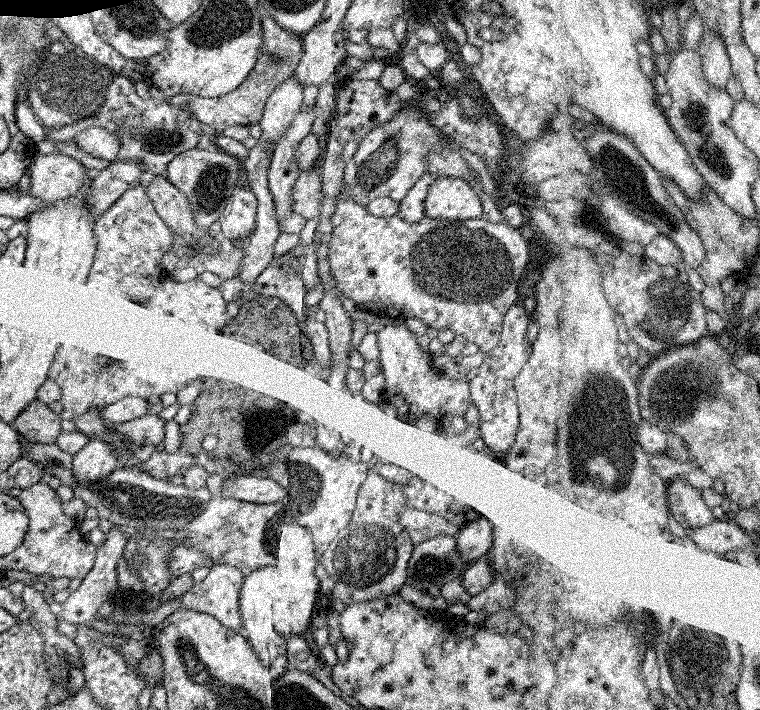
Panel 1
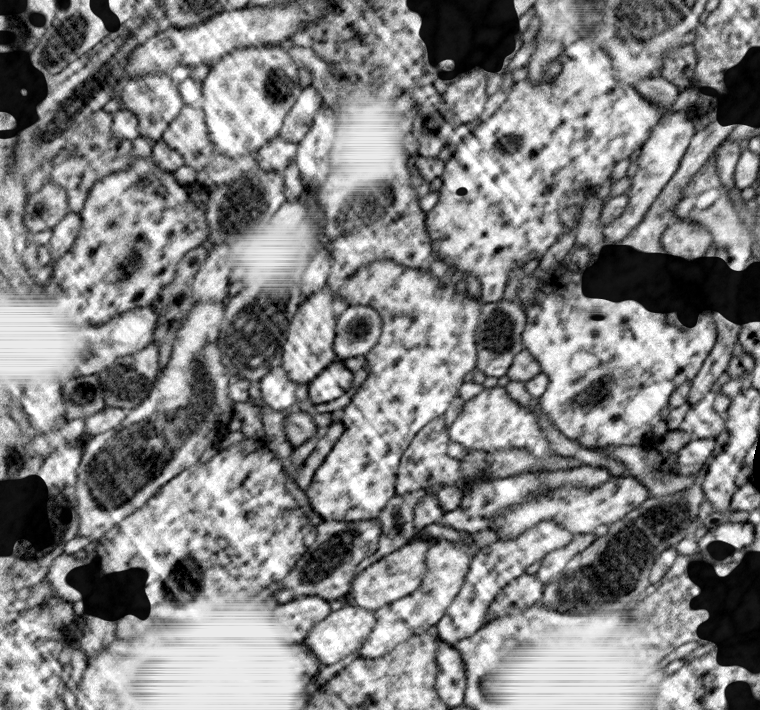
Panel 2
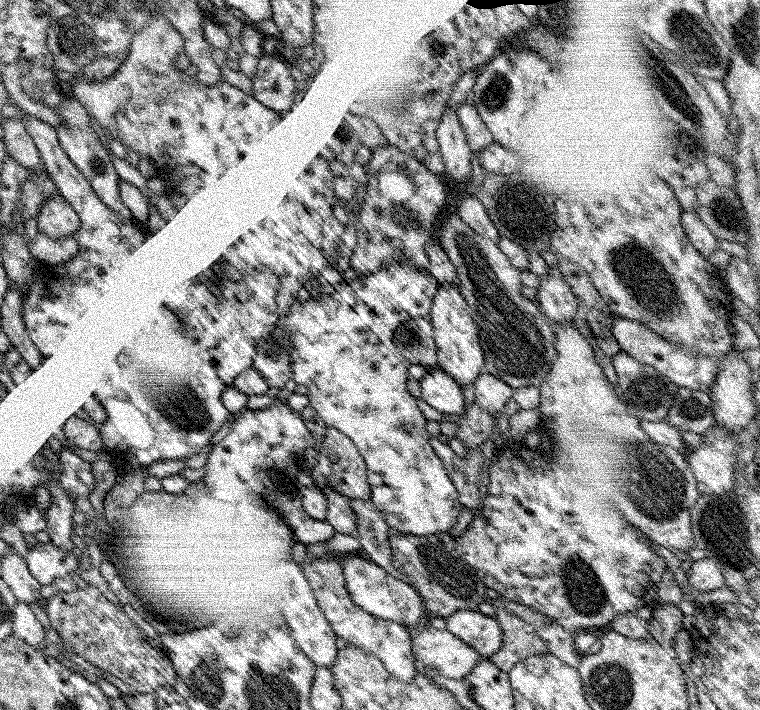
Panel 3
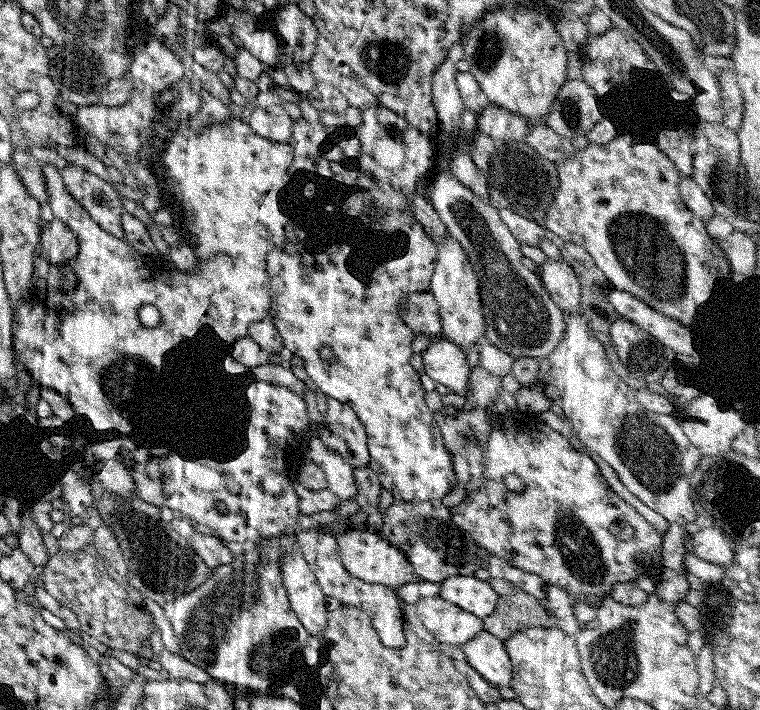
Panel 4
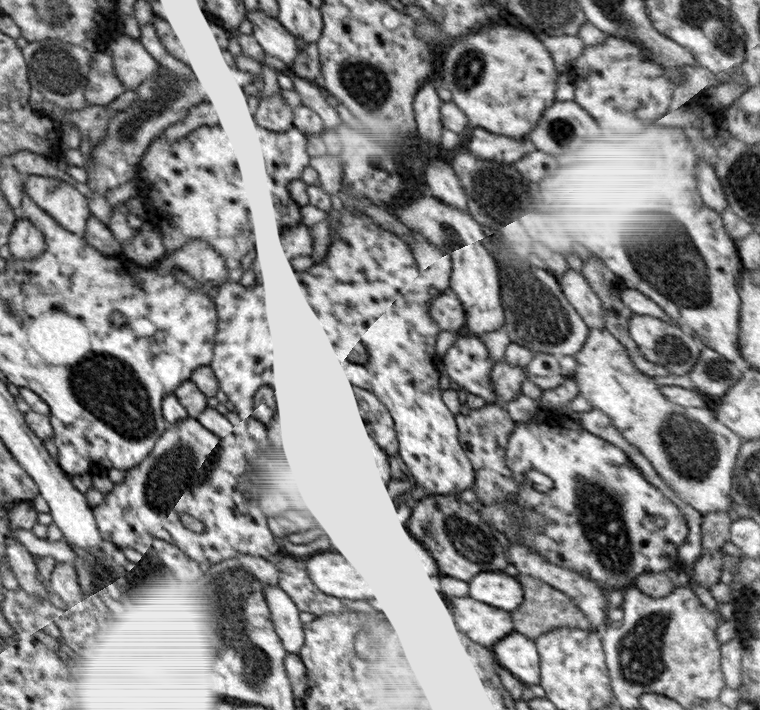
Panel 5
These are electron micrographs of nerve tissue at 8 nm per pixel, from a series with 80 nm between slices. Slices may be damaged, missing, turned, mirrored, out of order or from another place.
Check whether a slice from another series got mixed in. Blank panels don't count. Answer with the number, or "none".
1

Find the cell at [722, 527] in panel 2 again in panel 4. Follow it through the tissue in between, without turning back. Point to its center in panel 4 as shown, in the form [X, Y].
[15, 568]

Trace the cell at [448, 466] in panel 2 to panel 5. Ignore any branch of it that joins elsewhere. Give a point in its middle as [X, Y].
[374, 417]

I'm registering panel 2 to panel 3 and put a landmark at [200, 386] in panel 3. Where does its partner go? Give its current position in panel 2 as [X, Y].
[575, 371]

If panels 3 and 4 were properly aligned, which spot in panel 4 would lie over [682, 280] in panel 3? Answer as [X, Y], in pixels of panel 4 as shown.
[682, 251]

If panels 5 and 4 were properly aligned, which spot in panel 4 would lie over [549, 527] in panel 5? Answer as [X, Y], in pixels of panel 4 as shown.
[522, 530]

